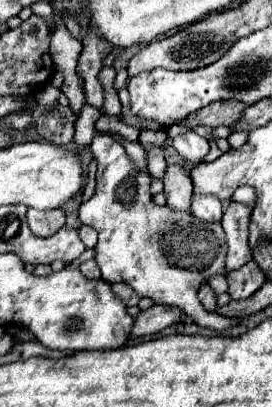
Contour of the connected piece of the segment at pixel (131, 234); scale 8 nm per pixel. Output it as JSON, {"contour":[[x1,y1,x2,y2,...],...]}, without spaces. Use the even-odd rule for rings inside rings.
{"contour":[[98,133,92,141,92,153,98,159,96,191,80,205,80,221,98,231,96,263,102,279,108,283,128,283,140,297,156,299,154,303,182,309,202,327,222,331,234,325,234,319,208,313,196,307,196,291,212,275,226,275,226,237,220,223,198,221,188,211,176,211,164,205,164,219,150,217,148,211,160,211,150,193,152,175,144,169,134,169,124,147,112,137]]}

